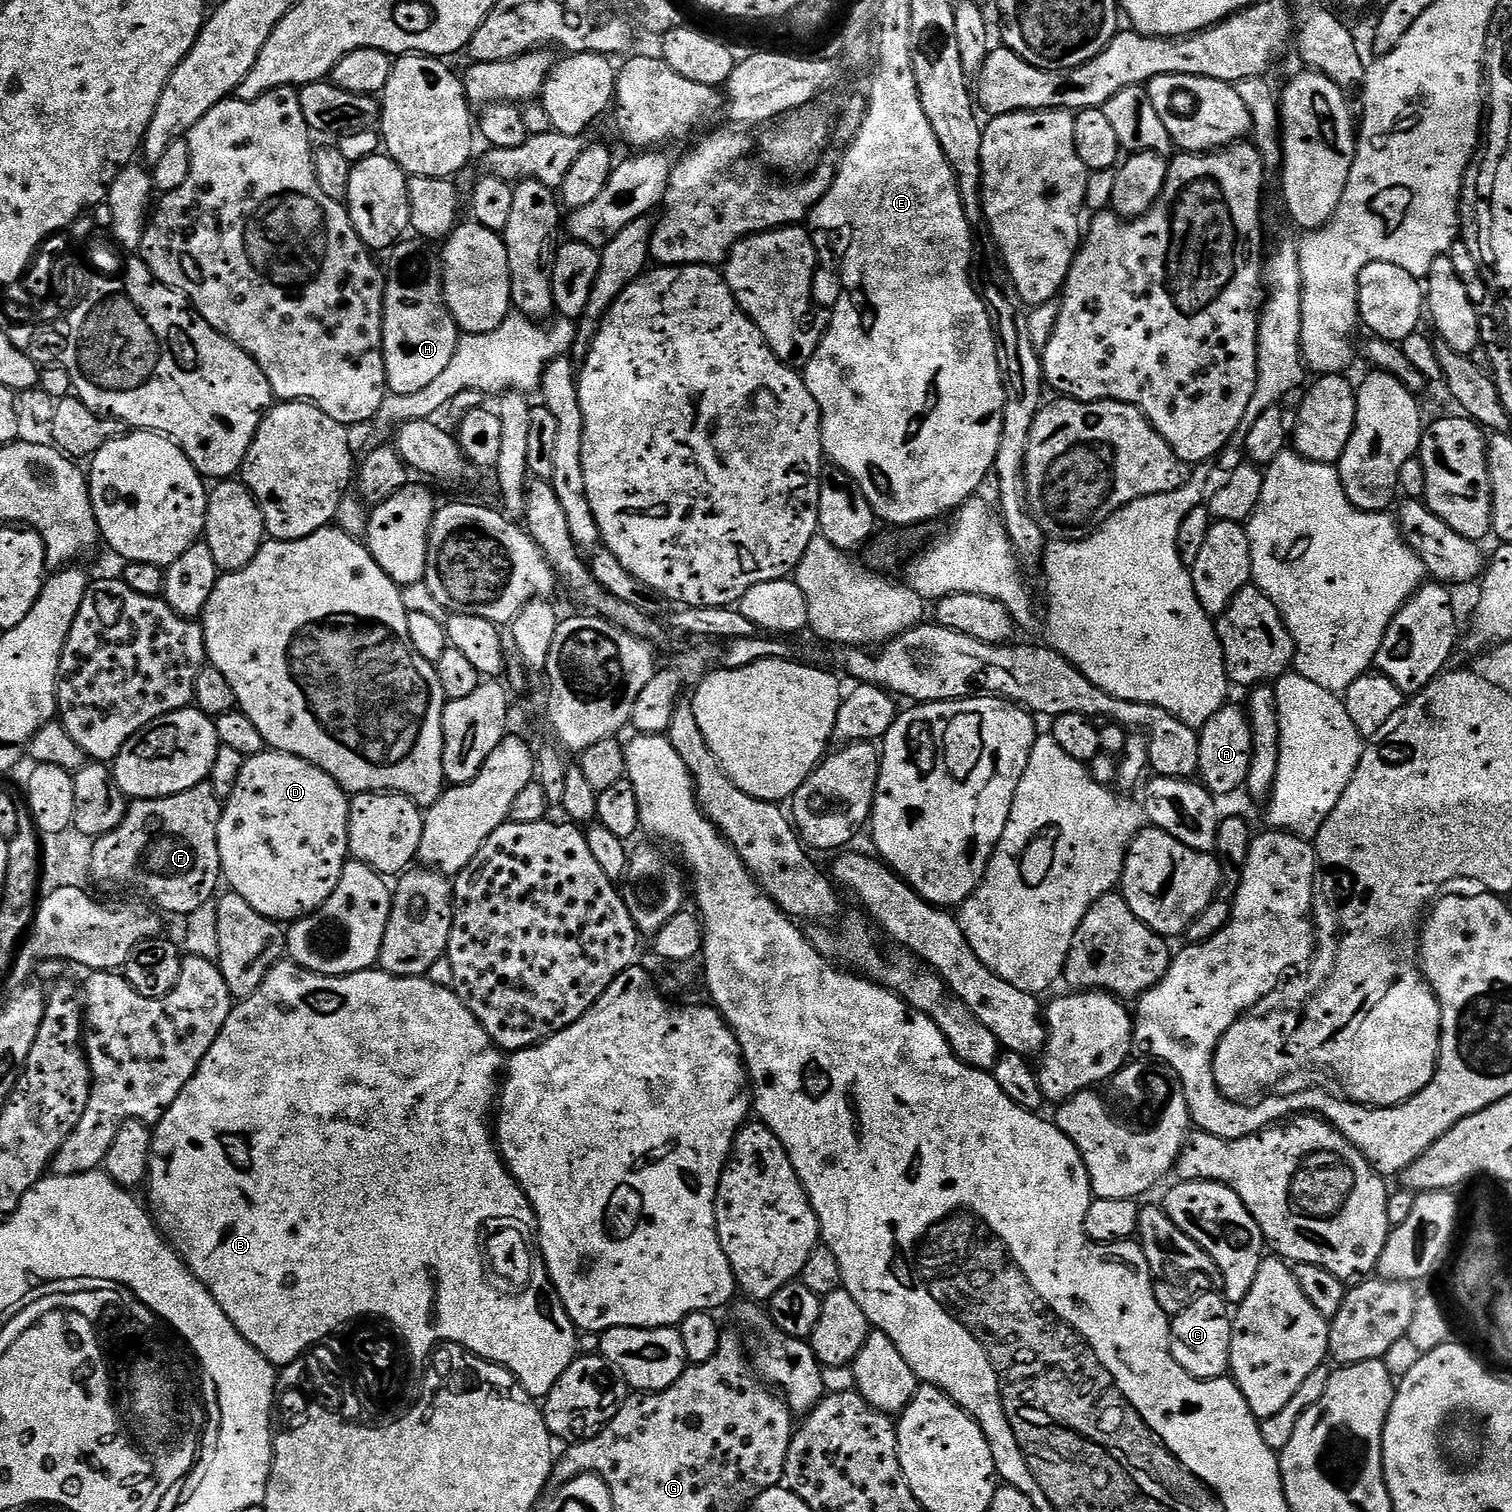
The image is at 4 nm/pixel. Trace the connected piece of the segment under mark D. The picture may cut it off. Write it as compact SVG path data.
M265 750L256 756L247 757L242 766L242 774L238 774L238 786L234 786L234 794L230 794L230 798L223 801L220 821L218 822L218 850L220 851L220 870L223 879L228 884L227 887L231 891L237 892L242 898L246 898L246 902L250 902L250 906L254 906L254 910L258 910L258 914L277 922L301 920L303 916L308 916L314 910L318 910L322 906L322 902L326 902L326 898L330 898L330 894L334 894L334 890L342 878L344 865L350 859L348 850L349 822L349 793L345 792L342 786L338 786L338 782L334 782L334 778L330 778L330 774L318 770L318 766L314 766L294 754L275 750Z

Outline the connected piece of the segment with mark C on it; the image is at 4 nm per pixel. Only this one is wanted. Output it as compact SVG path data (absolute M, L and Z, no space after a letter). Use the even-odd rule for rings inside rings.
M1208 1291L1212 1292L1193 1295L1191 1302L1170 1320L1170 1350L1174 1362L1178 1362L1178 1366L1182 1366L1182 1370L1196 1380L1218 1380L1229 1371L1234 1312L1219 1291Z

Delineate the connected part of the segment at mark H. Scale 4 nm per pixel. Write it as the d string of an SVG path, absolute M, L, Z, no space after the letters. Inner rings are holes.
M420 238L401 239L392 245L388 256L388 268L383 269L384 274L384 325L382 326L382 346L384 347L384 369L386 370L386 382L388 383L387 391L391 394L415 394L418 390L422 390L426 386L430 386L430 382L434 382L434 378L438 378L438 374L442 374L442 370L446 370L446 366L450 366L450 358L454 358L454 350L458 346L461 338L461 331L456 327L454 318L450 314L450 310L444 301L444 270L442 267L441 257L438 255L431 243L425 242Z

